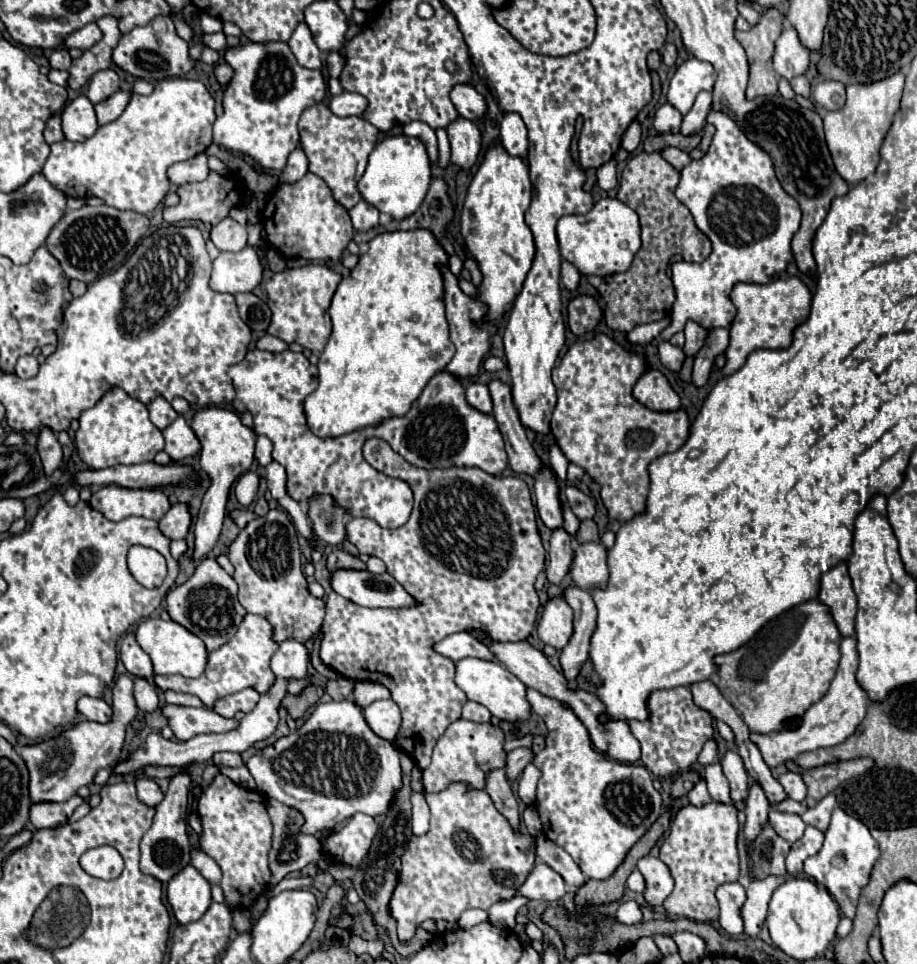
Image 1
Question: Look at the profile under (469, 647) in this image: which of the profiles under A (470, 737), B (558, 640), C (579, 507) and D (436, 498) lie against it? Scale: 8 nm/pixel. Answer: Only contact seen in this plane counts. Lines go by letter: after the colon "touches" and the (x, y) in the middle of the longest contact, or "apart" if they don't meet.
A: apart
B: apart
C: apart
D: touches (443, 638)

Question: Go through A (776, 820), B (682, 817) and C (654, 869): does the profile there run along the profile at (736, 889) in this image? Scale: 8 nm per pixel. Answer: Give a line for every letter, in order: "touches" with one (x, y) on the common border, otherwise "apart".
A: apart
B: touches (717, 899)
C: apart

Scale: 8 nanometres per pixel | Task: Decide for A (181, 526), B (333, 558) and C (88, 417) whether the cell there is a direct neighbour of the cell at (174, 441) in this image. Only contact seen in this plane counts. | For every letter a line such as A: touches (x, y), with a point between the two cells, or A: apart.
A: apart
B: apart
C: touches (163, 438)

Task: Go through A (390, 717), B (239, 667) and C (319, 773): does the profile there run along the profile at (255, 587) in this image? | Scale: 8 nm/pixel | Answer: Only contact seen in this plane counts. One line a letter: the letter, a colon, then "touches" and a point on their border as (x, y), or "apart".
A: apart
B: touches (269, 622)
C: apart

